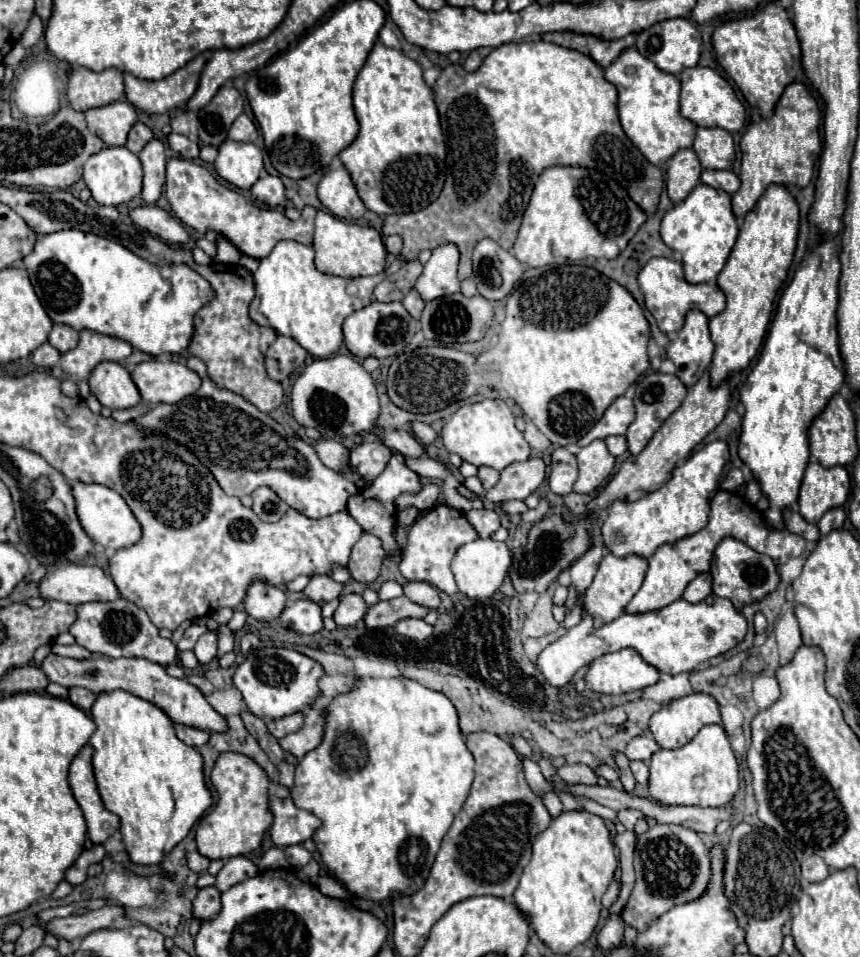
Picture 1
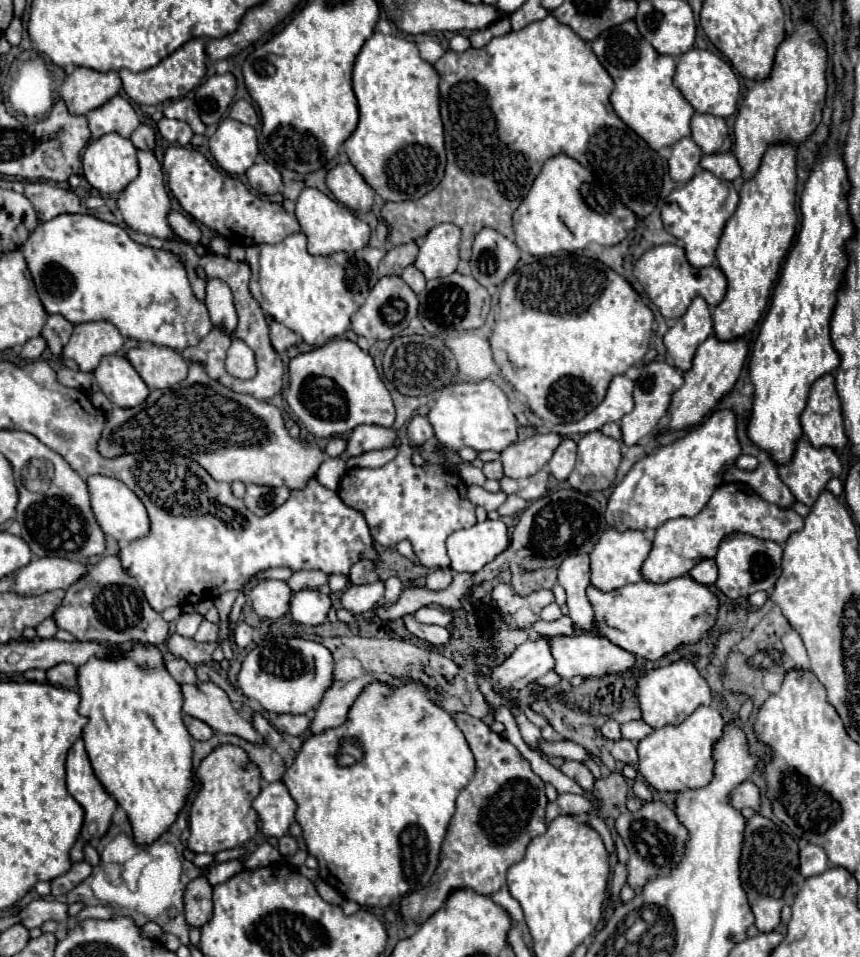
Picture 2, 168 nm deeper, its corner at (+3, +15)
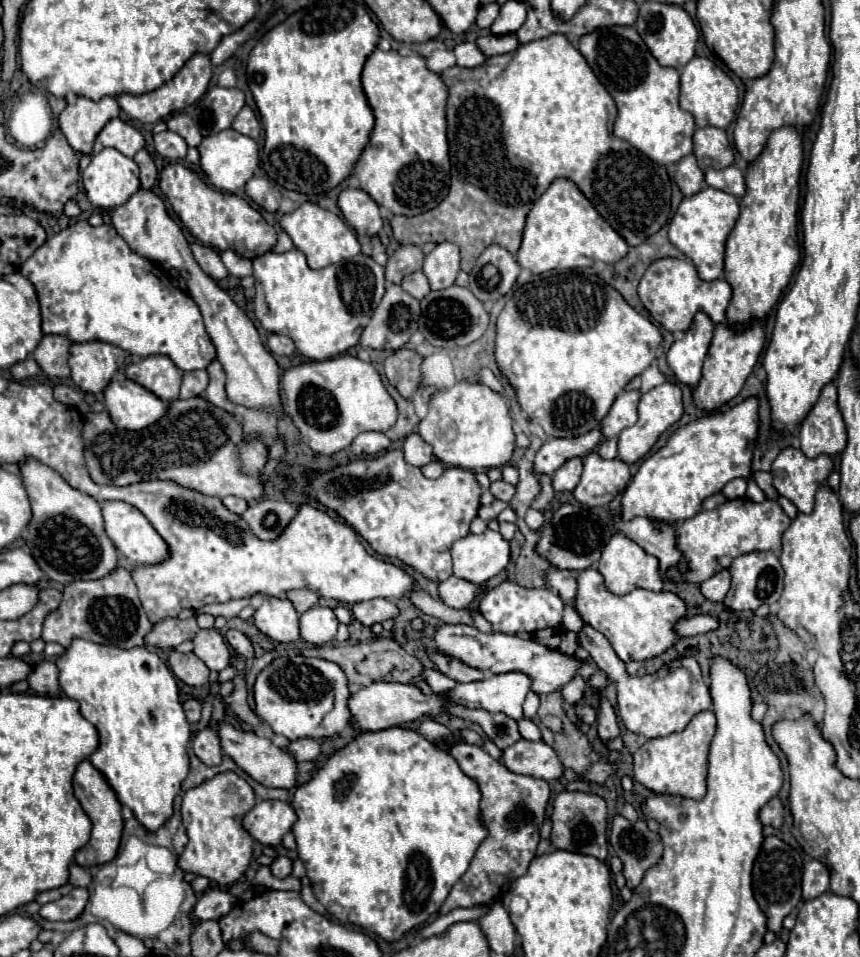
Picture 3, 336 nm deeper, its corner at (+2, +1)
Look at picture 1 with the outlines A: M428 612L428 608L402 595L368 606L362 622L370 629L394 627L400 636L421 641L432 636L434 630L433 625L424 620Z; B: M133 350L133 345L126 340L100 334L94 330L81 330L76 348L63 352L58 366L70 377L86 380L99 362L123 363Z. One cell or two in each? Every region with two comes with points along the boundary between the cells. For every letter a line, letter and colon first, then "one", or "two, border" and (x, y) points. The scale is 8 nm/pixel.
A: two, border (423, 619), (420, 617), (403, 617), (394, 626)
B: one

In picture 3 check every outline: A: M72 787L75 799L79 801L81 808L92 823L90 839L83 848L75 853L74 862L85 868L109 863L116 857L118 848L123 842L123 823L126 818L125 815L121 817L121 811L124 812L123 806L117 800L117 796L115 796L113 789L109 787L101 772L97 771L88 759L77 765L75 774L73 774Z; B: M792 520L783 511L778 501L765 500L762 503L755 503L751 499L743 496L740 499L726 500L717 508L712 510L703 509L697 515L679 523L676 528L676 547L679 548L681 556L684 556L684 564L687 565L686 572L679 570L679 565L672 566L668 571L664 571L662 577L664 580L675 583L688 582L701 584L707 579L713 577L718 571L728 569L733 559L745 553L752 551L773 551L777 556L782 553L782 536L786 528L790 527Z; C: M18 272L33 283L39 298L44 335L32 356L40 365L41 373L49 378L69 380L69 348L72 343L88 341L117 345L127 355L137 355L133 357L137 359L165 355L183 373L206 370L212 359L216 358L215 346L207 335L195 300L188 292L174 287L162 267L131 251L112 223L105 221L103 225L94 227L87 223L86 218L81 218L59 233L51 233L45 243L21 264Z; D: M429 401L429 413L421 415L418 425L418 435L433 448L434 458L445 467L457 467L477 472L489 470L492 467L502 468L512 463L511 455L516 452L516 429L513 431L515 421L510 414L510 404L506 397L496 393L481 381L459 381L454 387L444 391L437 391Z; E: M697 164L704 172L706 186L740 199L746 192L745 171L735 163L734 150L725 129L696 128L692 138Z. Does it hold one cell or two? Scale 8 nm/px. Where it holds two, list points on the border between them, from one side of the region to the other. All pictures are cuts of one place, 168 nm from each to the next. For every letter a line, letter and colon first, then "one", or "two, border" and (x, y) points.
A: one
B: one
C: two, border (44, 334), (62, 334), (72, 342)
D: one
E: two, border (734, 163), (722, 168), (709, 168), (704, 172)

